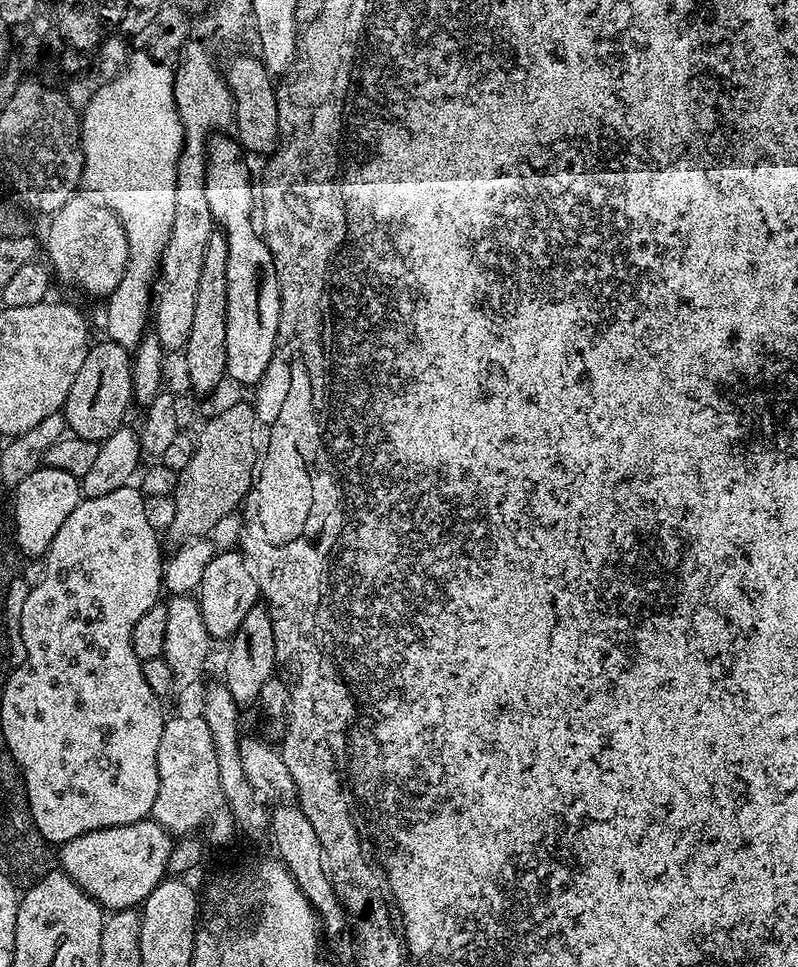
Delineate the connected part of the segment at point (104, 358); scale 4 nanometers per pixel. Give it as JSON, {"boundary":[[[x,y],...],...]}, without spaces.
{"boundary":[[[101,338],[93,343],[86,354],[86,362],[74,374],[74,382],[70,386],[70,394],[66,394],[66,402],[63,406],[64,421],[68,423],[68,432],[78,438],[86,438],[101,442],[110,438],[125,423],[124,415],[128,407],[133,407],[132,399],[132,358],[129,349],[118,346],[118,342]]]}

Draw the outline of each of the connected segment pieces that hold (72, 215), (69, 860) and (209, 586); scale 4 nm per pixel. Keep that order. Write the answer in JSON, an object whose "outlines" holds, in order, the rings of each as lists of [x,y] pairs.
{"outlines":[[[[77,194],[71,196],[57,212],[51,213],[48,224],[48,256],[52,259],[50,263],[51,271],[64,284],[69,284],[72,288],[77,288],[80,292],[85,292],[88,296],[107,296],[122,282],[126,262],[128,261],[128,243],[126,234],[122,230],[122,222],[110,211],[105,204],[89,198],[87,195]]],[[[139,820],[130,826],[114,826],[106,830],[94,830],[90,834],[82,834],[59,849],[59,867],[77,884],[90,898],[94,898],[105,910],[136,908],[143,905],[144,900],[152,893],[154,886],[165,879],[167,859],[173,847],[173,837],[155,820]]],[[[217,551],[203,571],[198,599],[202,622],[206,622],[206,630],[212,635],[213,641],[231,641],[238,626],[242,626],[242,618],[246,618],[246,614],[250,614],[250,610],[261,599],[260,587],[256,584],[256,574],[251,563],[239,551]]]]}

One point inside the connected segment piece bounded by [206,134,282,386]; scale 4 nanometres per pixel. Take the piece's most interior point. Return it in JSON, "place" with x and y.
{"place":[253,303]}

